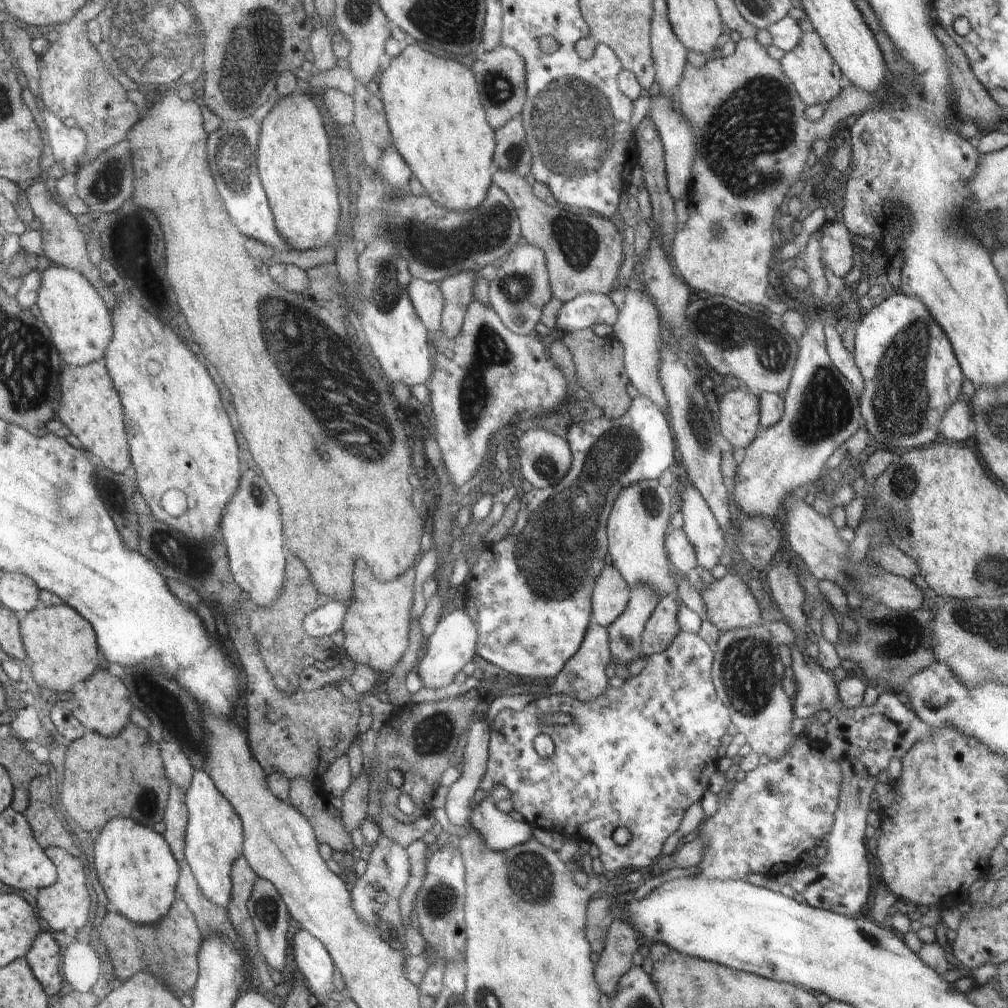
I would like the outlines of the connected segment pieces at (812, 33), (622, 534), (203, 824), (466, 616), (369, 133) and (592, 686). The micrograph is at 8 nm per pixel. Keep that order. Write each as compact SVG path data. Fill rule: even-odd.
M808 18L799 20L802 30L805 31L805 36L802 37L801 44L796 49L786 52L781 60L785 74L792 80L797 94L805 106L821 104L827 106L834 96L840 93L842 86L845 84L844 77L838 64L829 56L820 36L816 34L816 30L812 28L812 24Z
M649 479L626 486L618 494L608 521L610 564L621 572L629 588L646 586L659 598L674 596L676 592L676 582L670 574L671 563L668 562L668 552L664 548L666 528L670 524L670 510L672 498L668 490L660 486L656 479Z
M196 769L192 787L187 790L189 807L189 826L187 834L187 858L198 878L202 892L214 900L218 906L229 909L234 900L234 862L244 856L244 823L241 816L234 811L233 803L221 792L214 778L205 769Z
M457 608L441 618L432 635L427 639L424 658L419 661L416 673L426 688L442 688L455 680L456 674L472 660L477 660L477 642L480 638L477 620L463 608Z
M358 80L354 82L355 105L353 124L360 138L363 161L374 172L380 170L380 160L391 141L390 130L380 96L370 94Z
M592 622L580 649L564 664L561 673L554 678L554 684L547 690L554 695L566 695L576 698L580 702L590 702L590 700L602 696L606 692L606 688L611 687L609 678L606 676L606 668L612 660L607 628Z

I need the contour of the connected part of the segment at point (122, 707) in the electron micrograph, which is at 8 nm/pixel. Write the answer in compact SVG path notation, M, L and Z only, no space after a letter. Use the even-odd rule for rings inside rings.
M107 670L94 674L90 682L83 687L74 688L70 701L74 714L82 720L90 730L96 730L106 736L118 736L130 724L130 716L134 712L134 704L130 700L130 690L124 680L110 674Z

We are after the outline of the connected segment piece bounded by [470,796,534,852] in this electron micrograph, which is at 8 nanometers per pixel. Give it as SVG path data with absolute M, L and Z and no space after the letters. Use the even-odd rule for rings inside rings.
M488 796L474 807L470 826L482 836L492 852L506 852L526 842L534 834L534 829L528 822L516 821L510 814L500 812Z

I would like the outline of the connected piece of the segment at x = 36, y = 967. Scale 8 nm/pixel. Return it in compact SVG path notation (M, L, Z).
M52 930L43 931L38 936L29 955L29 962L37 978L41 980L46 993L50 996L60 994L64 988L64 958L58 940L52 936Z

